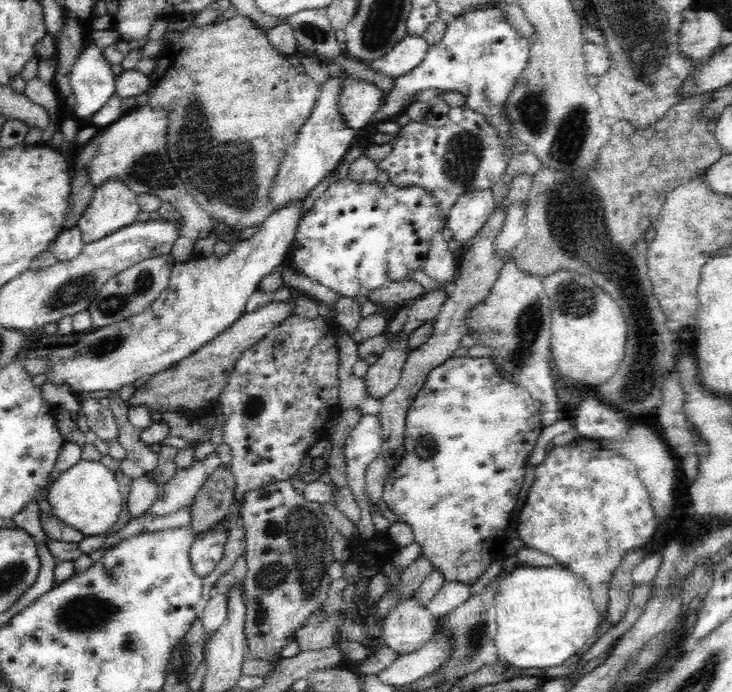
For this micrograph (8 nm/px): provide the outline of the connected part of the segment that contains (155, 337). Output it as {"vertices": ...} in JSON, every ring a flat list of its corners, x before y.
{"vertices":[[302,202,288,203,280,210,273,211,262,222,258,232,249,240,234,241,232,249,226,256,199,256,194,254,188,260,176,261,169,269,168,286,156,296,152,304,144,308,144,312,136,313,120,322,109,324,99,329,78,333,78,340,74,344,55,345,54,352,48,356,50,372,46,374,48,380,54,384,68,386,70,392,96,392,96,390,114,390,122,386,132,386,156,372,162,372,190,356,204,344,220,336,229,326,232,326,244,313,248,297,257,290,260,280,270,274,276,266,288,255,300,222]]}

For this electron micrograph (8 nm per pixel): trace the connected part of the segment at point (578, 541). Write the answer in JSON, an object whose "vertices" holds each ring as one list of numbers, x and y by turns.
{"vertices":[[579,438,576,441,572,441,570,444,558,445,552,448,550,452,546,452,545,458,535,469,536,481,529,488,524,505,516,515,515,530,527,547,535,548,544,554,548,554,548,556,552,556,552,558,557,560,558,564,563,565,570,572,579,576,590,587,595,608,598,610,598,613,600,613,600,621,602,619,607,619,609,612,608,600,610,600,608,596,609,582,612,578,614,569,620,564,622,557,629,550,648,544,659,526,659,524,657,524,656,512,653,511,652,505,650,504,647,488,638,477,636,465,628,460,628,458,622,457,620,454,604,448,604,446,599,444,598,440]]}

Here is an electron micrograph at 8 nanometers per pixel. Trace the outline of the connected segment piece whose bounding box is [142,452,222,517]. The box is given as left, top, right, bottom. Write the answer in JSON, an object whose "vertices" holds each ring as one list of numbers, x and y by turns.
{"vertices":[[214,452,206,456,202,462,196,462,188,468,177,470,176,475,170,480,161,490,161,495,151,506,147,513,142,514,142,517,148,515,158,515,158,517,169,516,183,507,190,507,195,500,197,490,202,488,203,483,220,467,222,466,218,454]]}

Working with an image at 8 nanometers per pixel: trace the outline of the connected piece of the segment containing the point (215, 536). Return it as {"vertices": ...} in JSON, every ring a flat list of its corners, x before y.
{"vertices":[[222,520,211,529,197,533,197,537,192,542,192,548,188,552,196,576,203,579,214,571,216,564,220,562,222,554,224,554,224,544,226,544,228,532,235,525,237,524,226,525]]}

